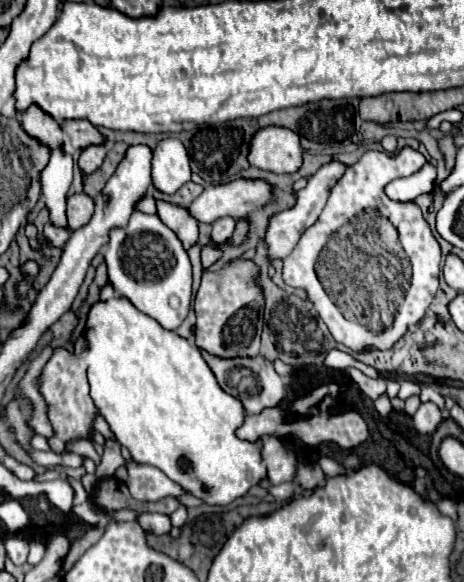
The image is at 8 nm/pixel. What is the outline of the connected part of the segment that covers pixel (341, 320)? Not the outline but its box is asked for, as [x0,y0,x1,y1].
[284,146,442,350]

